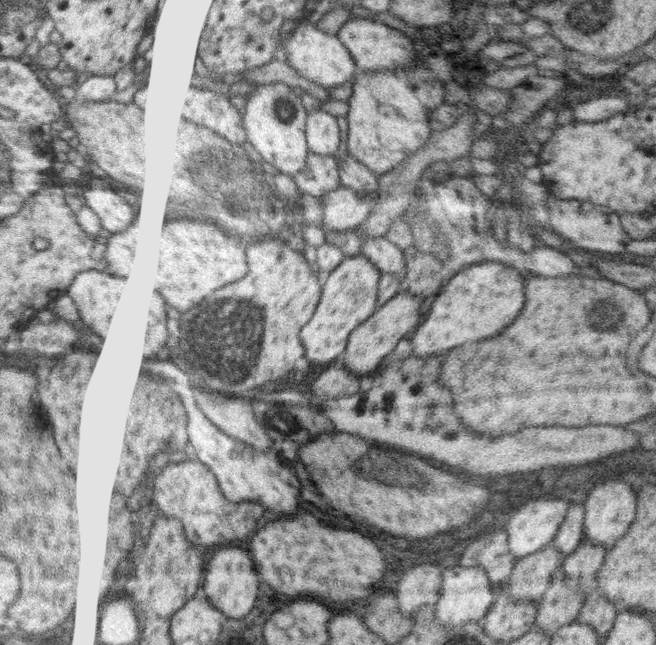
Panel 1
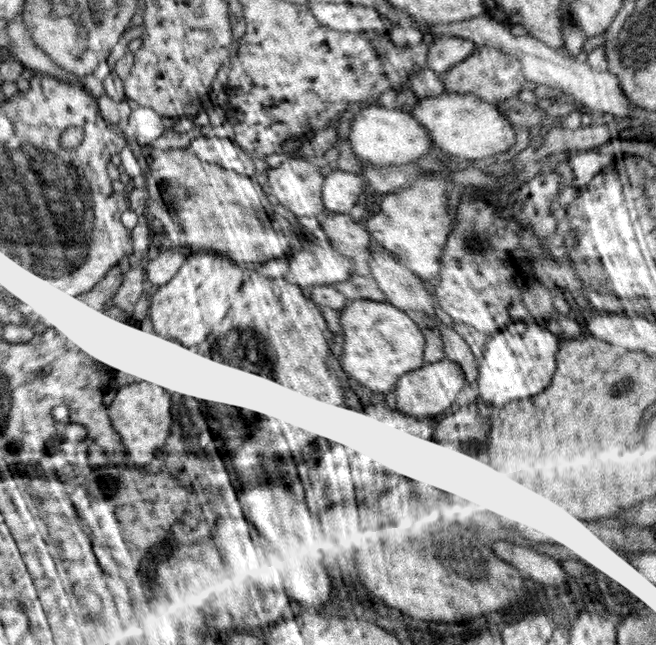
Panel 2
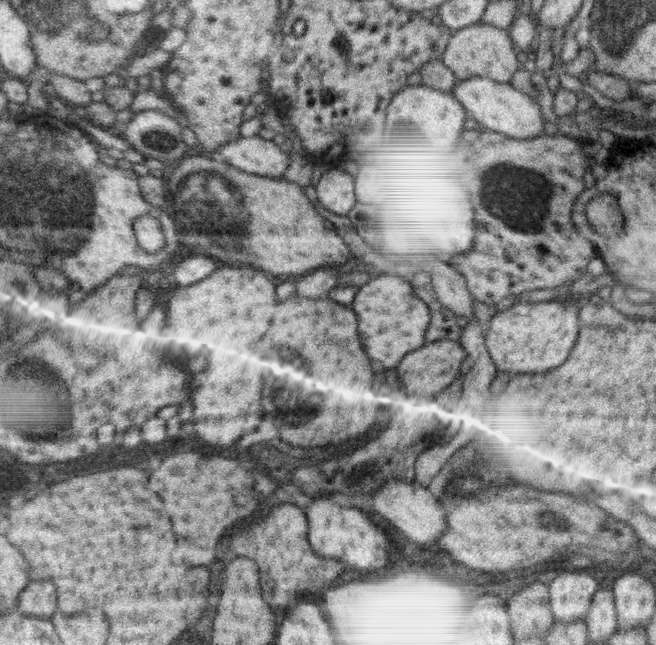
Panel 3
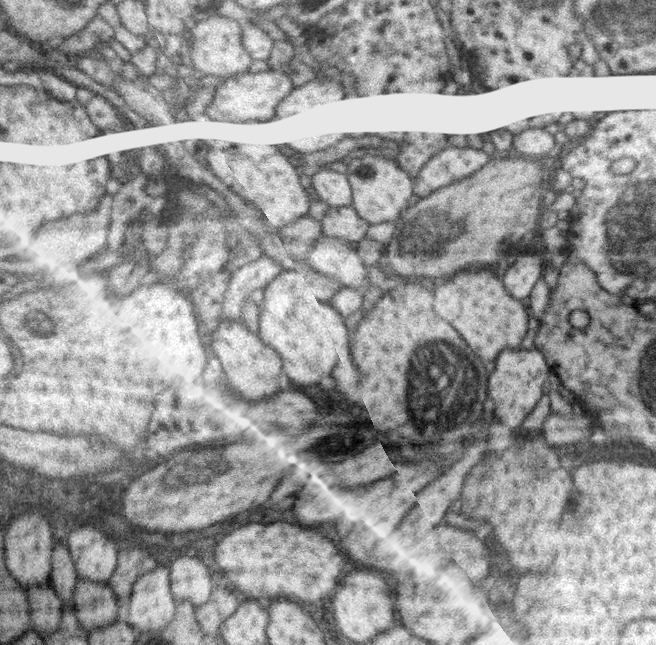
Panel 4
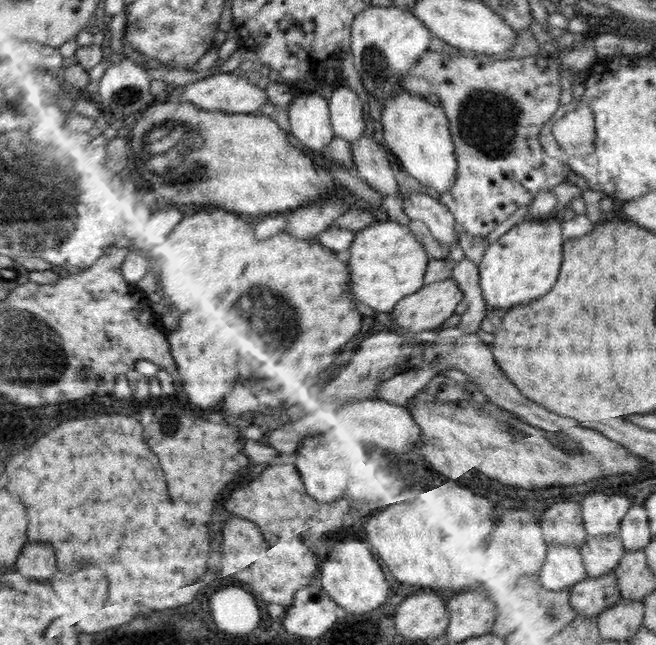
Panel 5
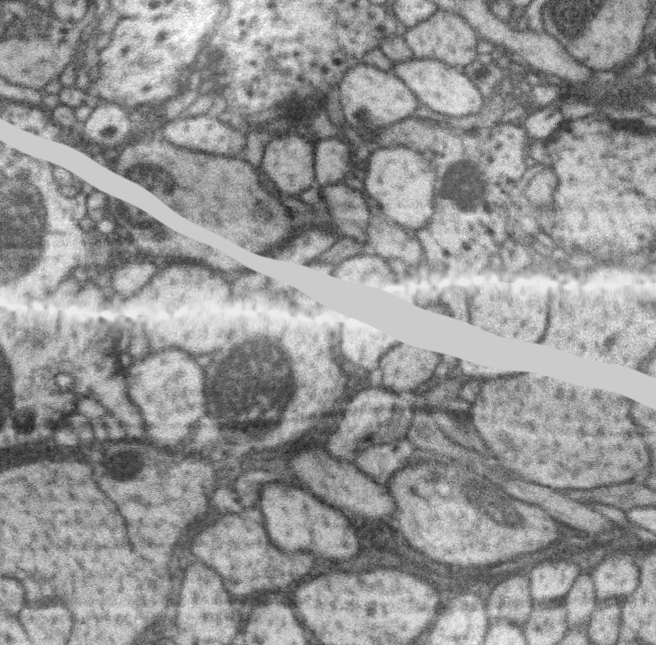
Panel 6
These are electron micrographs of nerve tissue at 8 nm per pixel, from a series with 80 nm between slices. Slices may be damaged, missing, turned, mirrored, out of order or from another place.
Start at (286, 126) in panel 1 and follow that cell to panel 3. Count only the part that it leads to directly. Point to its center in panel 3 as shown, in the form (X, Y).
(337, 192)

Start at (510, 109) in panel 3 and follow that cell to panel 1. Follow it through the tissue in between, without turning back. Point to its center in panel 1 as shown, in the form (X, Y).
(375, 46)

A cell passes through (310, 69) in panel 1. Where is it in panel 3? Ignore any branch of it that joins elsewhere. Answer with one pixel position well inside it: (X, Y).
(420, 126)

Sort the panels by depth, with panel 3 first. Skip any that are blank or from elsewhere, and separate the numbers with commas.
3, 5, 6, 2, 4, 1

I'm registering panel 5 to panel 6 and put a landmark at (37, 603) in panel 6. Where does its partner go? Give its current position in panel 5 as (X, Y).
(70, 565)

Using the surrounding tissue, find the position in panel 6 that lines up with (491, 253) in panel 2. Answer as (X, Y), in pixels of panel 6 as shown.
(473, 197)

